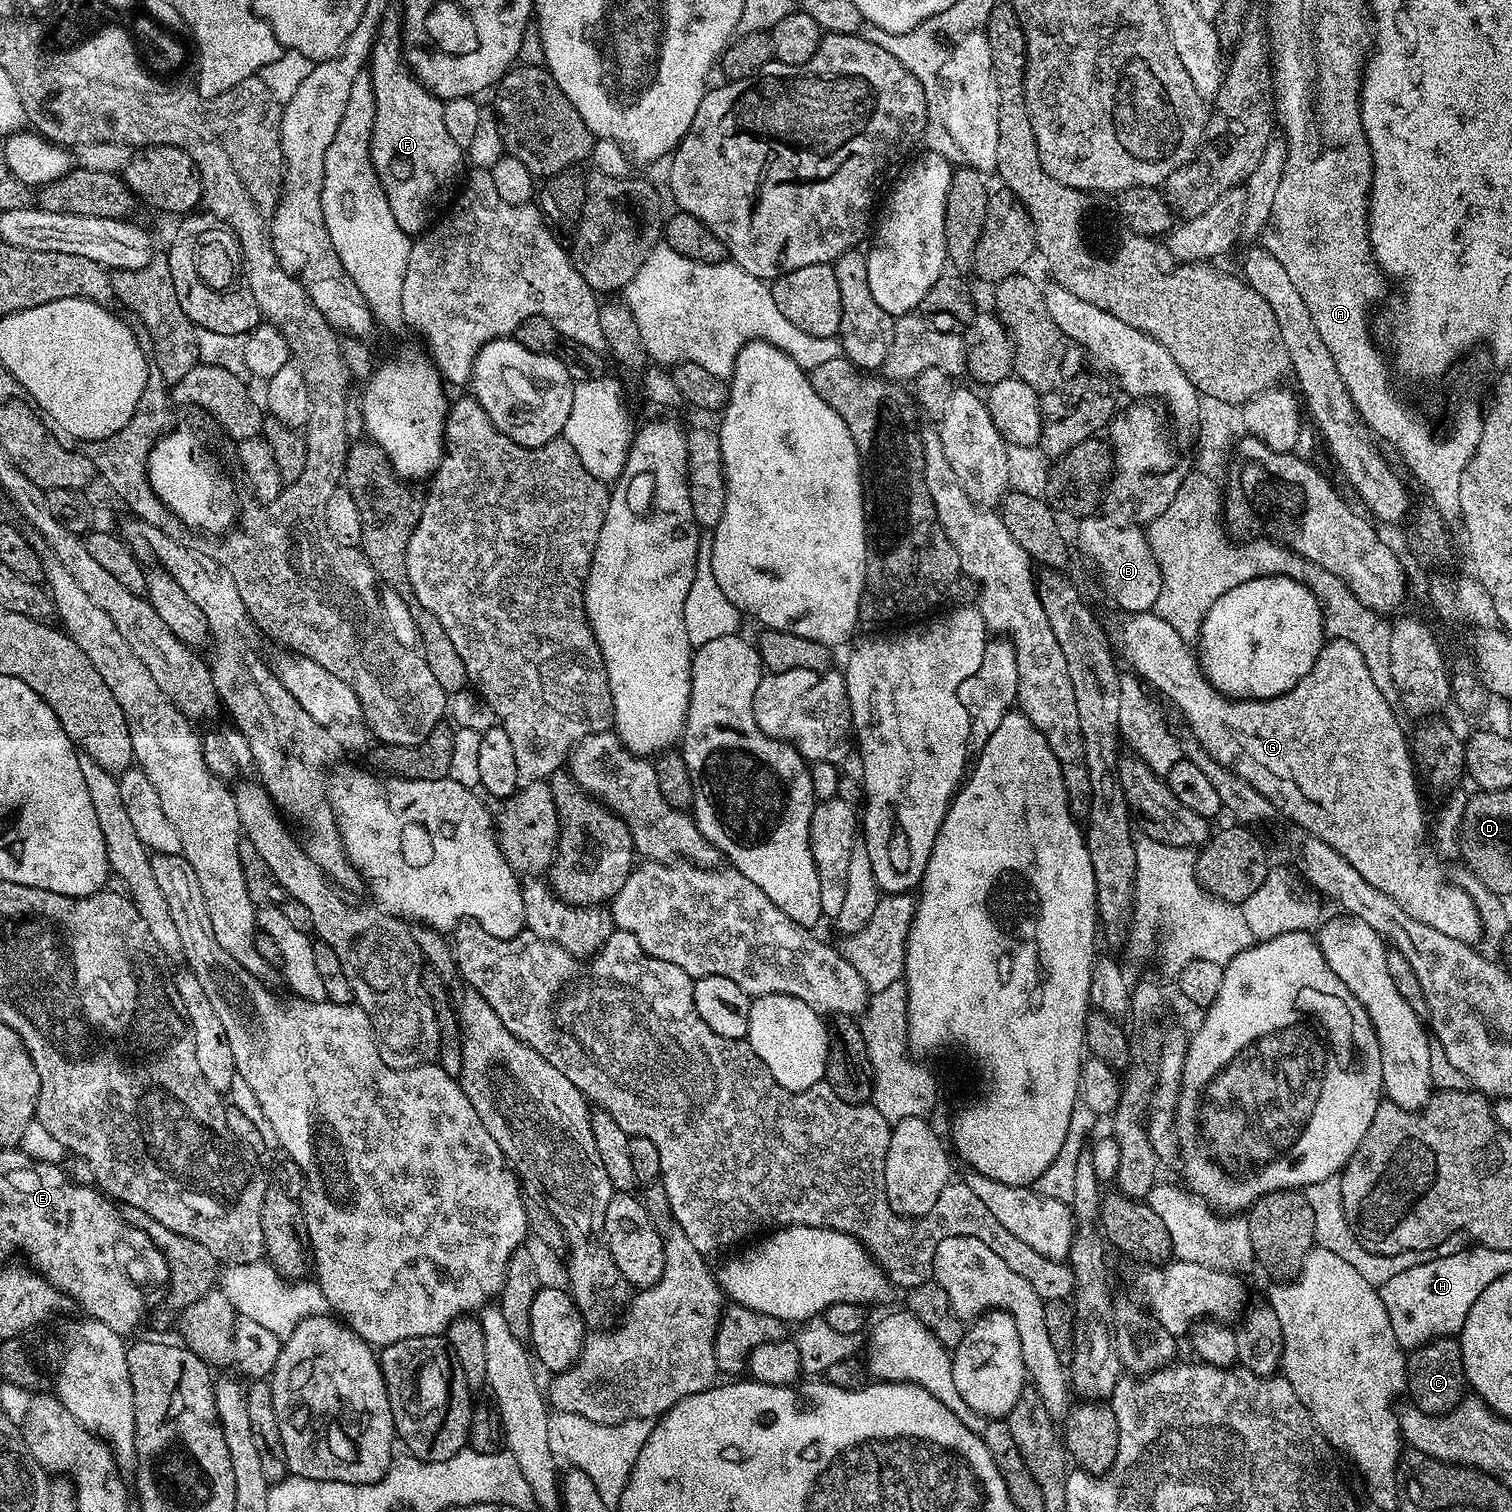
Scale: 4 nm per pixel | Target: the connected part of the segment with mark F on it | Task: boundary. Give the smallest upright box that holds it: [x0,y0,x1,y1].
[370,7,466,234]

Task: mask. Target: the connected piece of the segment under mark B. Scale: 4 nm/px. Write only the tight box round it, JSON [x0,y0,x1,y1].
[1076,515,1162,613]

